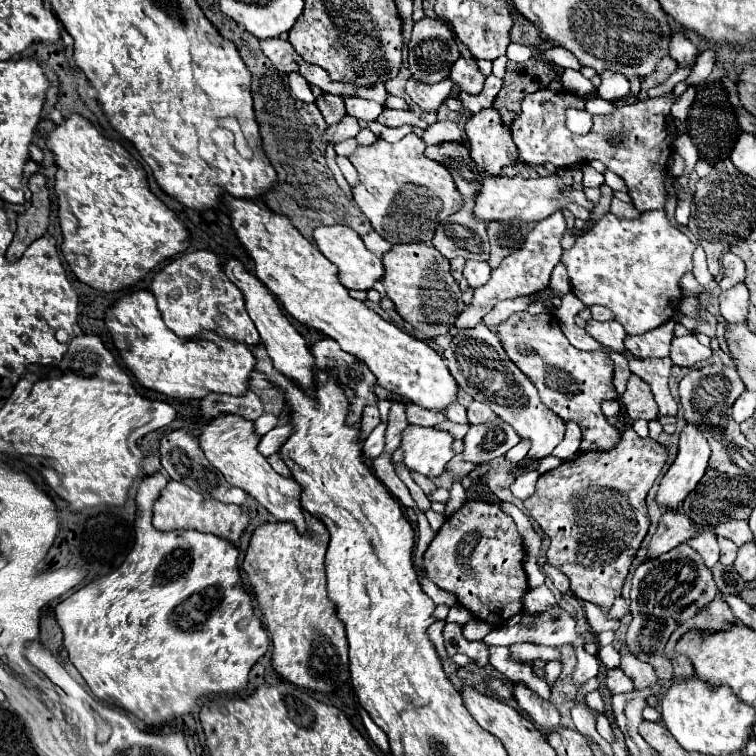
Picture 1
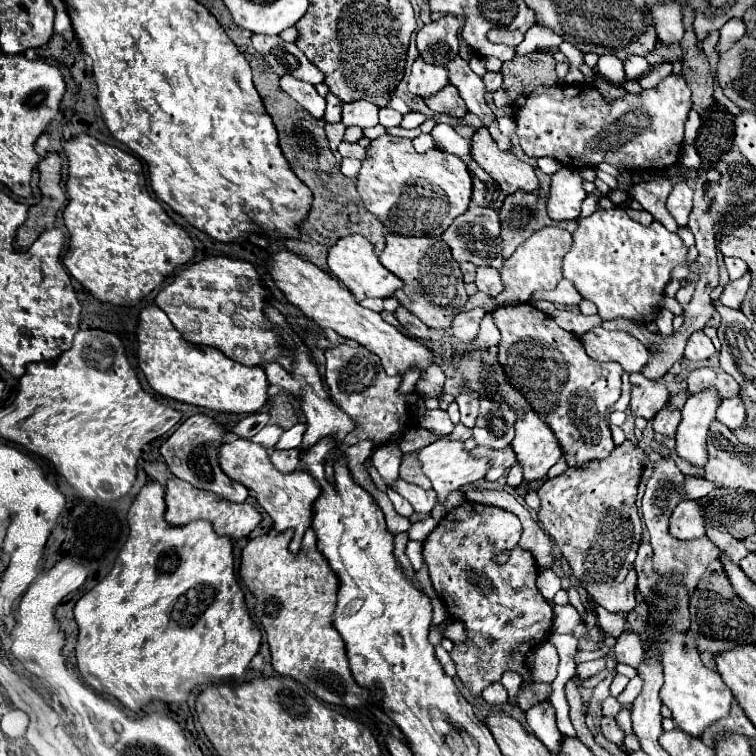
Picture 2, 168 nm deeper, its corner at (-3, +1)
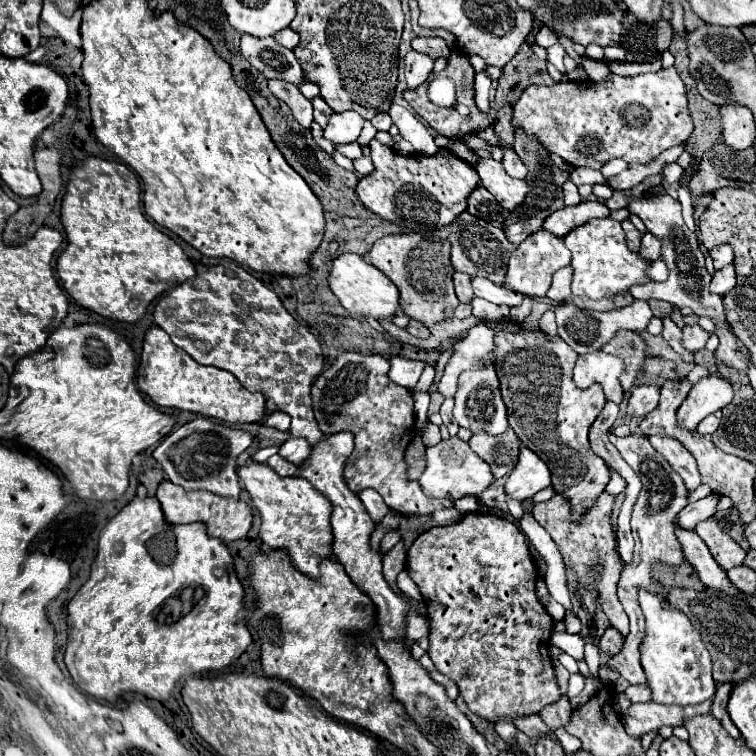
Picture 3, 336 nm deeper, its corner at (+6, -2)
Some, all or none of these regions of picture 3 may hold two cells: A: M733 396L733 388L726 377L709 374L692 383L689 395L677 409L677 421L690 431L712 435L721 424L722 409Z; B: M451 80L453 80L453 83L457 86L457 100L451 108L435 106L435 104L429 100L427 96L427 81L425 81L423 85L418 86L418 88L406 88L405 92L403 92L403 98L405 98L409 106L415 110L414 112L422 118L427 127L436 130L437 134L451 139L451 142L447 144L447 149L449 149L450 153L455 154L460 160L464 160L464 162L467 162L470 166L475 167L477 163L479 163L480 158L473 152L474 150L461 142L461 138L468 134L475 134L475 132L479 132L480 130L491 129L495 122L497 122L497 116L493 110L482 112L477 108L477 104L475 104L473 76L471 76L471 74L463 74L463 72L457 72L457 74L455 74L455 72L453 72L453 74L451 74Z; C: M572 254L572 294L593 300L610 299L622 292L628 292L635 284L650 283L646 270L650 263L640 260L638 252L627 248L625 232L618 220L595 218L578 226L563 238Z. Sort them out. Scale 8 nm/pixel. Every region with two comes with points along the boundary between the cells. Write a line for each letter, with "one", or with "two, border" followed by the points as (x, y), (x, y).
A: two, border (721, 411), (708, 413), (694, 427), (695, 430)
B: one
C: one

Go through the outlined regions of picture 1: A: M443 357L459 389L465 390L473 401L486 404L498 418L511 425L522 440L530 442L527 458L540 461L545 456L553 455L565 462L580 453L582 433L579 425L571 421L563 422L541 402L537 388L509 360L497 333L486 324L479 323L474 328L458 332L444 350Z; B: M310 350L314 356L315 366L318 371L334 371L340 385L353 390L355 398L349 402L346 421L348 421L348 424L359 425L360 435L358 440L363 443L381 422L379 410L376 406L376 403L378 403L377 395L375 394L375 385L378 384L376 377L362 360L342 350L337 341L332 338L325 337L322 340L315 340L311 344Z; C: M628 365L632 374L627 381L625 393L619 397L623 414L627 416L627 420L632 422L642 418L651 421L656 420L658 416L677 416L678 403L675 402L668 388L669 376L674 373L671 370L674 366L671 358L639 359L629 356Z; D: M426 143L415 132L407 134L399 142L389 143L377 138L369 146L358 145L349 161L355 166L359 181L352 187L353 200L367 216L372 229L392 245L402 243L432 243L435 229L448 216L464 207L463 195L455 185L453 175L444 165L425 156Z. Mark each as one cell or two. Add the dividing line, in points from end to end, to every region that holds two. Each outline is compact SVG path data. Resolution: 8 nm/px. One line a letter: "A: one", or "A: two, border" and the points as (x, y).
A: two, border (566, 423), (565, 433), (561, 441), (552, 450), (552, 454)
B: two, border (375, 405), (370, 404), (362, 411), (359, 425)
C: two, border (632, 373), (638, 375), (649, 385), (657, 406), (658, 415)
D: one

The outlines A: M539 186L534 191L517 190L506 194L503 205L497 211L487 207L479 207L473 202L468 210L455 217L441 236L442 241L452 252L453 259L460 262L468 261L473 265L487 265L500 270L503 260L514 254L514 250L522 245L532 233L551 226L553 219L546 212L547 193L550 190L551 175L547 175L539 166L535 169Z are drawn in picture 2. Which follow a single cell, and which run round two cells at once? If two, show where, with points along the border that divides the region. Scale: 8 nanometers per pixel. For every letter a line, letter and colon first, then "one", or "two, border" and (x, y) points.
A: two, border (498, 211), (500, 251), (503, 259)

